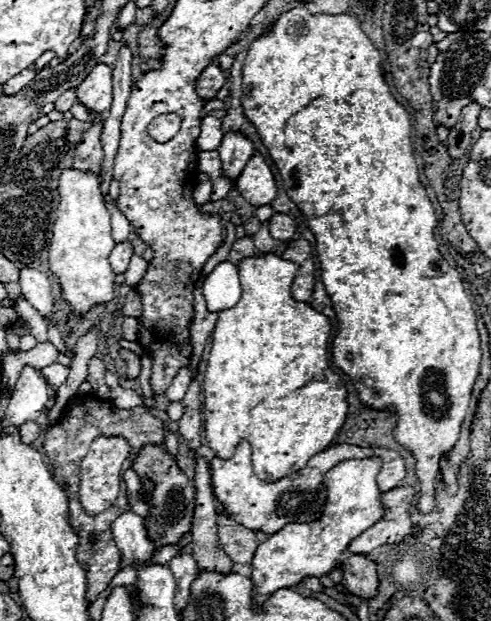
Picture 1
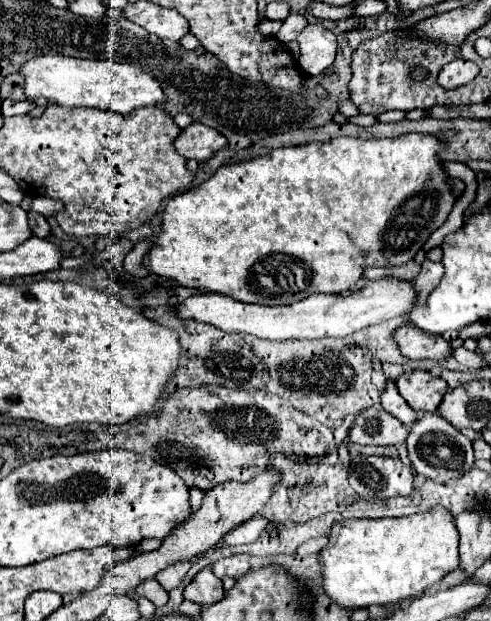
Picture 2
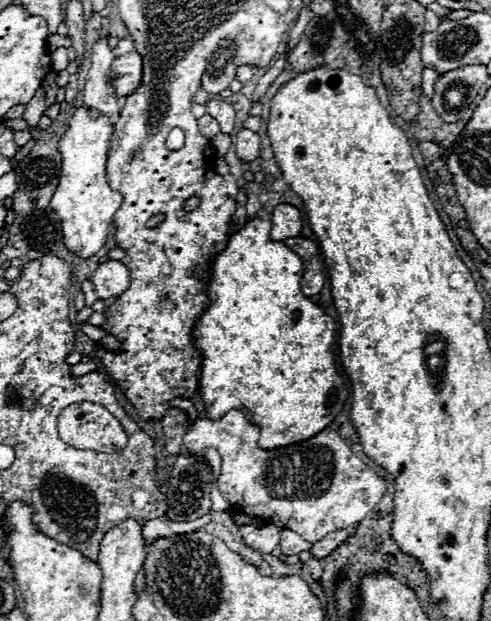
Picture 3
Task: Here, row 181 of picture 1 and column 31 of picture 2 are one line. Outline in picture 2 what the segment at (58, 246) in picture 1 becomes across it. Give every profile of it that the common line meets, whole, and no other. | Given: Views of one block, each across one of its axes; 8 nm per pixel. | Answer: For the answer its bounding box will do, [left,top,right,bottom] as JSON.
[22,56,166,114]

